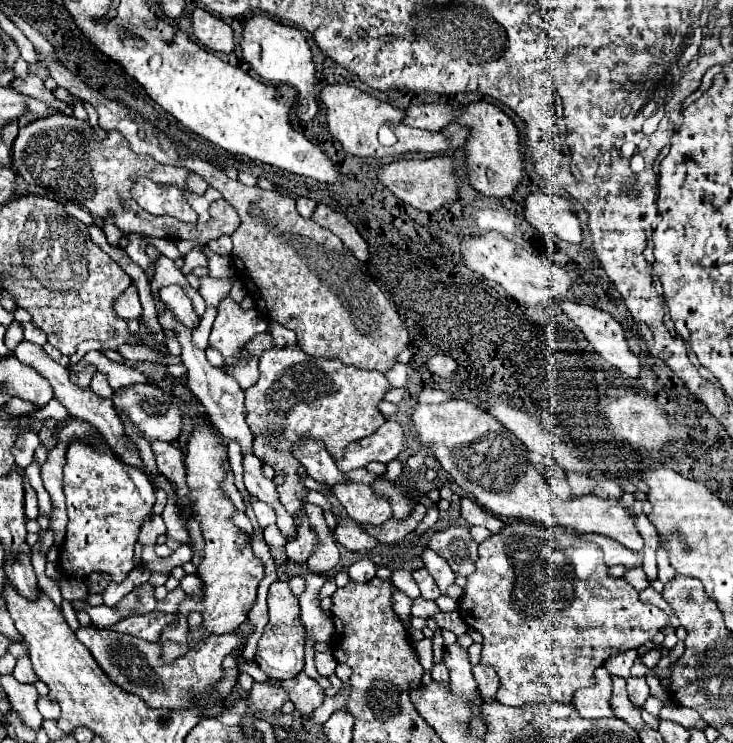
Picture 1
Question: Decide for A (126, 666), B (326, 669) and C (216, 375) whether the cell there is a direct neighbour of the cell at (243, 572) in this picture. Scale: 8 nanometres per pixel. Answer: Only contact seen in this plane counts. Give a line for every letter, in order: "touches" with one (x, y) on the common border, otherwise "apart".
A: touches (194, 635)
B: apart
C: touches (215, 426)

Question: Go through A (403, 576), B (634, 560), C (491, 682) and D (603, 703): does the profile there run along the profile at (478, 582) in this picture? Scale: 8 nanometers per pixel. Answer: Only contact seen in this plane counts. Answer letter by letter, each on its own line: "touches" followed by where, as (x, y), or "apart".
A: apart
B: touches (600, 548)
C: touches (496, 674)
D: touches (585, 686)

